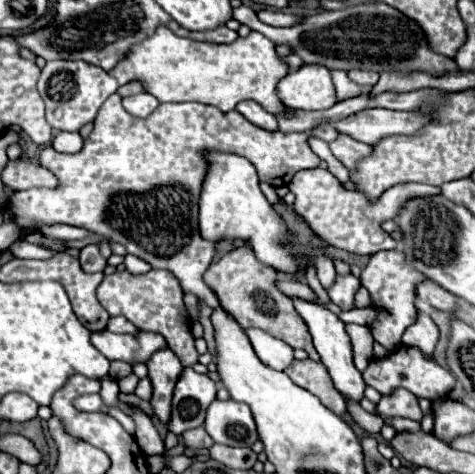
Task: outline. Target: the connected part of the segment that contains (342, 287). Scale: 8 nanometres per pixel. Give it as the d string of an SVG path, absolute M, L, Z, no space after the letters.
M346 274L346 276L336 276L334 284L326 290L330 300L334 304L338 304L342 310L352 310L354 308L354 294L360 288L360 280L354 274Z

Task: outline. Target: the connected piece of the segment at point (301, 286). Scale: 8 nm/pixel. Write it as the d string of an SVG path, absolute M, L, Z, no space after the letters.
M280 278L280 280L278 280L278 288L289 297L295 296L307 301L318 301L316 294L308 284L299 281L290 281Z

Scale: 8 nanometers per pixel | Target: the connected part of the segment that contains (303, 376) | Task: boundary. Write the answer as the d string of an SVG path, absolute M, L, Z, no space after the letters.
M310 358L294 360L286 368L286 374L292 378L294 384L306 388L316 398L320 398L324 402L324 406L330 408L334 414L340 416L346 412L346 402L344 402L342 394L338 394L338 390L330 382L330 376L326 374L326 368L320 362L312 362Z

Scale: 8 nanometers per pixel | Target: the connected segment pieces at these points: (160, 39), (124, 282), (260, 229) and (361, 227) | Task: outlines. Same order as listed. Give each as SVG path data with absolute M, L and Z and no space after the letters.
M158 26L152 36L148 36L146 40L142 40L138 44L134 44L126 52L126 56L108 74L112 78L116 78L120 86L124 86L126 82L138 80L144 86L144 92L158 98L158 102L188 102L188 100L192 100L192 102L216 106L222 112L230 112L230 110L236 108L238 102L254 100L266 112L270 112L274 116L290 118L292 110L286 108L280 102L278 94L276 94L278 82L288 72L290 72L288 64L286 64L286 60L282 56L278 56L276 44L272 40L268 40L260 32L250 32L246 38L236 38L232 44L210 44L210 42L198 42L198 40L176 36L168 26Z
M128 270L104 276L98 286L98 300L110 316L126 316L138 330L162 334L170 350L180 358L182 366L194 366L198 352L190 328L184 324L184 302L180 282L168 270L150 270L146 274L132 274Z
M208 150L208 170L200 192L200 234L204 240L246 240L256 258L272 266L278 272L296 272L296 260L286 246L288 230L284 222L274 212L272 204L264 198L258 186L258 176L254 166L242 158L228 152Z
M322 168L314 170L302 170L298 172L292 182L288 184L290 192L294 192L296 202L294 210L306 218L310 228L318 232L328 244L342 248L346 252L358 254L358 256L372 256L380 250L394 250L396 242L380 228L384 220L396 218L398 210L408 198L418 198L418 196L434 196L440 194L440 188L430 186L430 184L398 184L386 190L376 204L370 204L364 194L358 194L356 190L346 190L342 184Z

